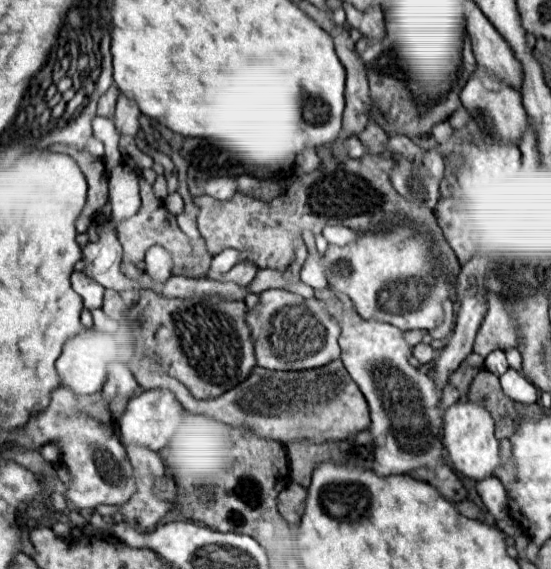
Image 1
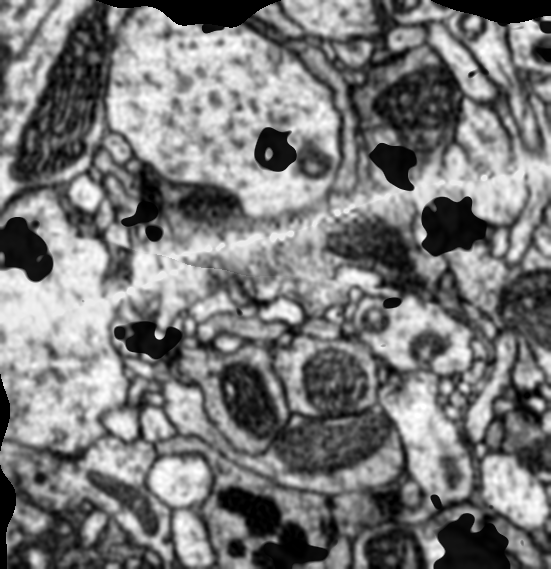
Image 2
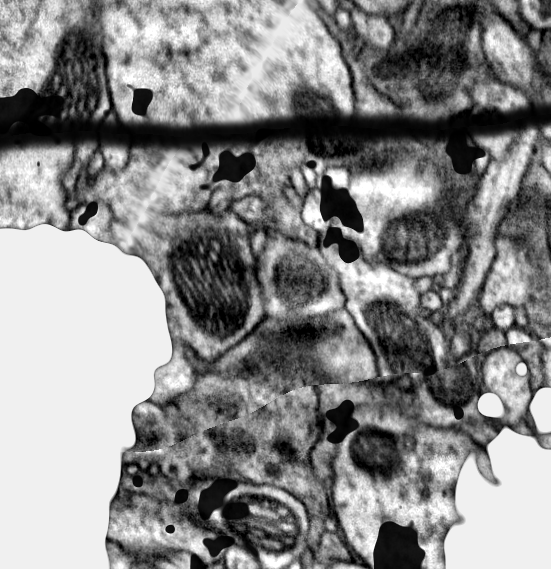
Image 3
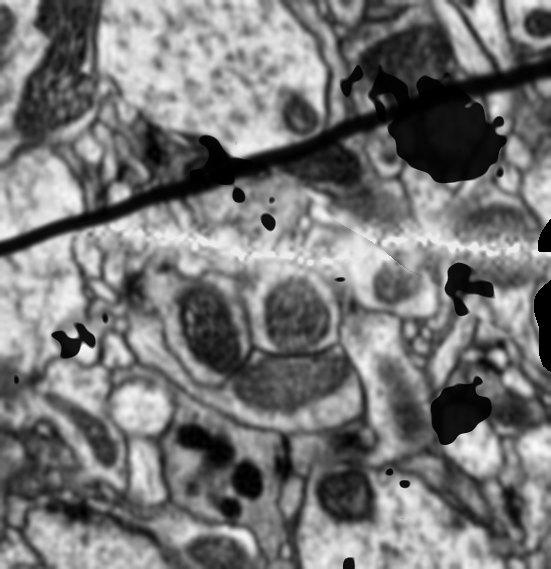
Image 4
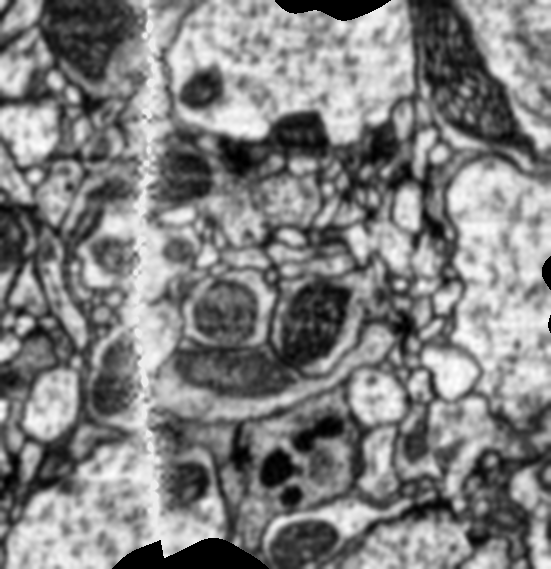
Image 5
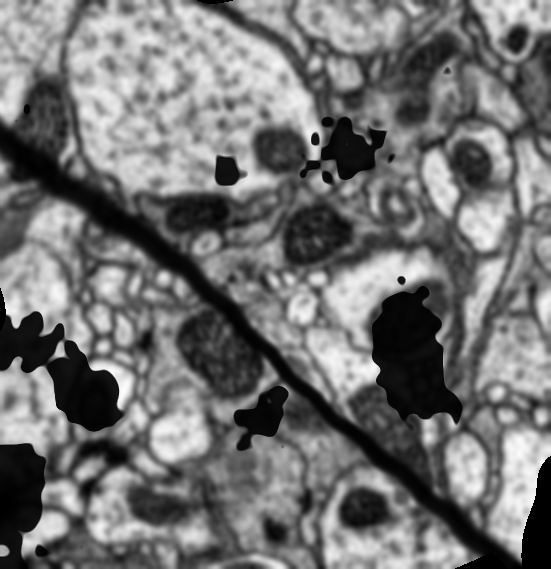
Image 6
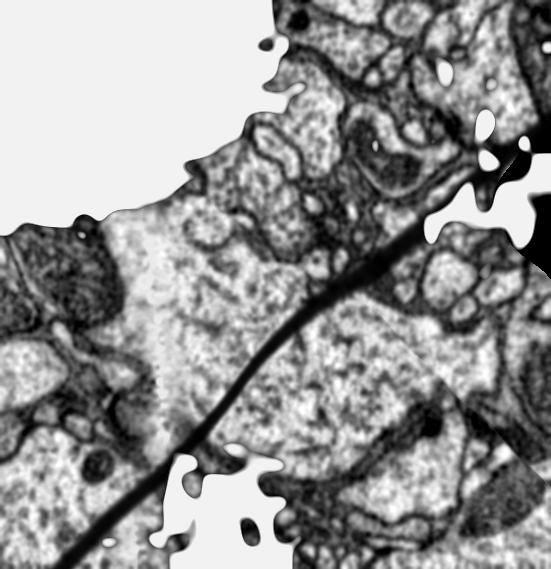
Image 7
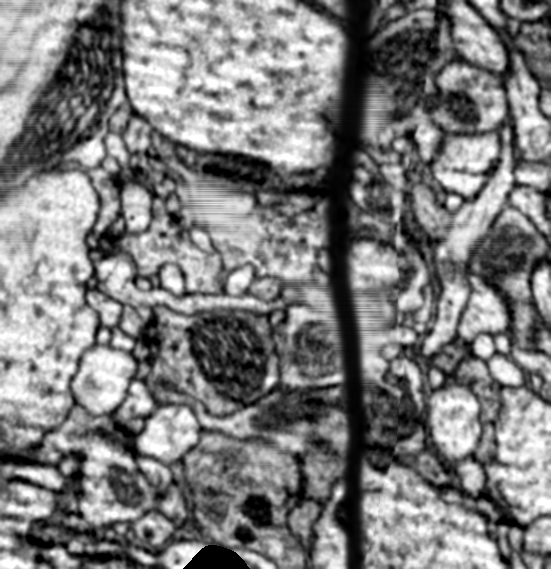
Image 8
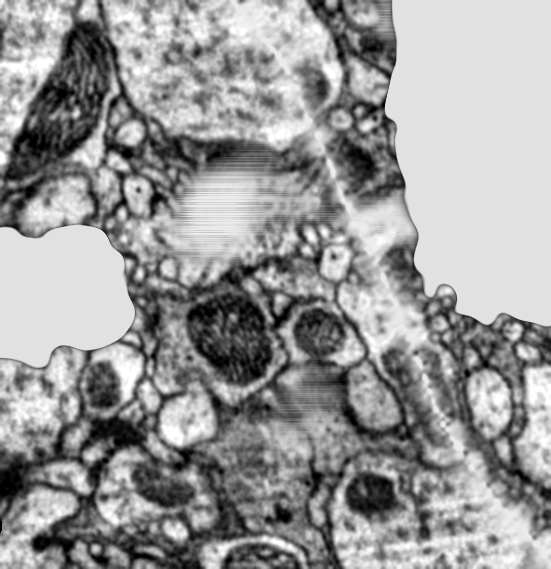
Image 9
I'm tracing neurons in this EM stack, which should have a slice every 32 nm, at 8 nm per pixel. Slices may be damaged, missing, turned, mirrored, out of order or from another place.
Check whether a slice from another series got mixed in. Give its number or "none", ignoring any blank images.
7

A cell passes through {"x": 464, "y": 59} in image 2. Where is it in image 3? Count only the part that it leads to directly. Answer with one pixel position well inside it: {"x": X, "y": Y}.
{"x": 511, "y": 60}

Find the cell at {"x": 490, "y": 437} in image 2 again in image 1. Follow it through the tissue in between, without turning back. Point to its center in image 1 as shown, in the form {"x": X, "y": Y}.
{"x": 461, "y": 379}

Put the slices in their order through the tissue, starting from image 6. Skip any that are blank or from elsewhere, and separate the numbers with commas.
6, 9, 3, 8, 1, 5, 4, 2

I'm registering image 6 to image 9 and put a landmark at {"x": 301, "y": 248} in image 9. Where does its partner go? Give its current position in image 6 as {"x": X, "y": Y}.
{"x": 267, "y": 296}

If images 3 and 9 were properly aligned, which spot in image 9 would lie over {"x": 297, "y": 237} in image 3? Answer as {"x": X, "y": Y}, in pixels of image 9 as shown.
{"x": 315, "y": 293}

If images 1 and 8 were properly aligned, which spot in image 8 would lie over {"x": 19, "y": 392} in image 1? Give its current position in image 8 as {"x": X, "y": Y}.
{"x": 33, "y": 408}

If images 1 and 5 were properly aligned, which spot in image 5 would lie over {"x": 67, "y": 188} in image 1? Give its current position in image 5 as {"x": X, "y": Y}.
{"x": 464, "y": 196}

